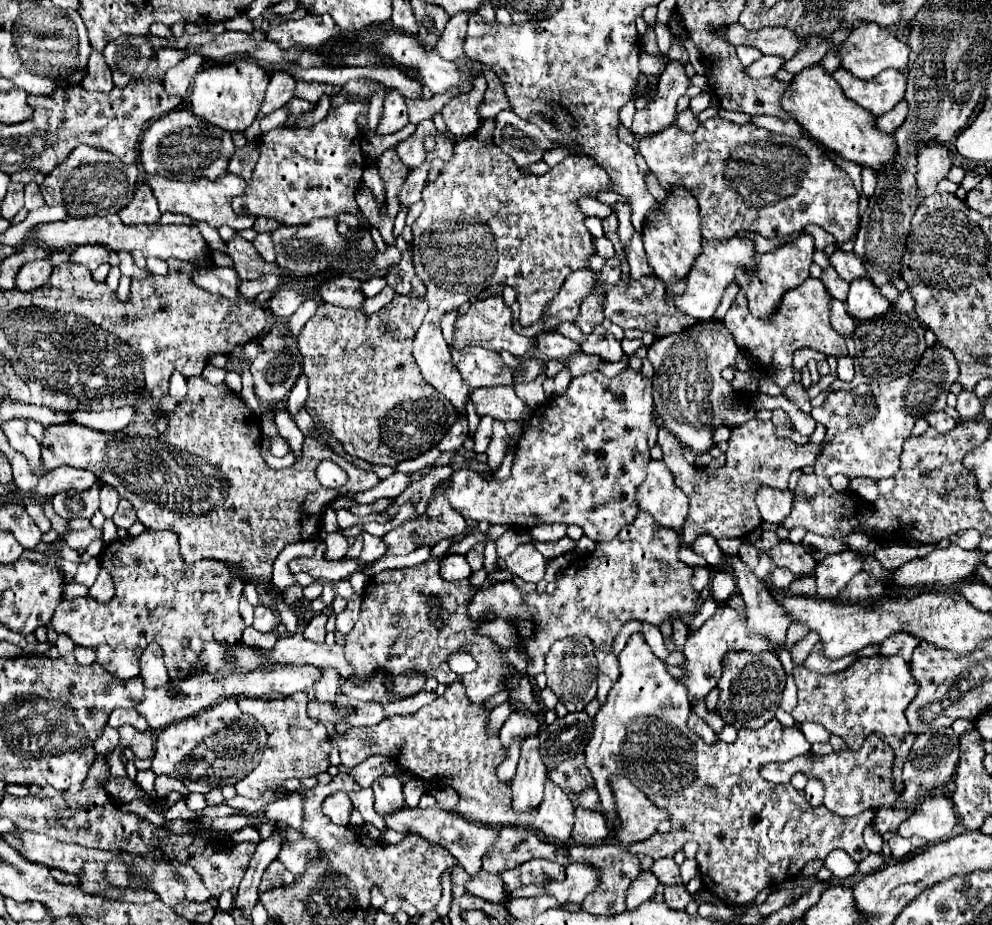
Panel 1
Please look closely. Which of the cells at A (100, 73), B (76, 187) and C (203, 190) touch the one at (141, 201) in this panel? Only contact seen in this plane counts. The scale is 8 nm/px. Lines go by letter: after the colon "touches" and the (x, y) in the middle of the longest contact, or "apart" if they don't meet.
A: apart
B: touches (131, 198)
C: touches (152, 194)

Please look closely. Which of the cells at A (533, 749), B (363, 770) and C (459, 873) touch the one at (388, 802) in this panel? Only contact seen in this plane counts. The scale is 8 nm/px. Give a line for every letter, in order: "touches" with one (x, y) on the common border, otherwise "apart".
A: apart
B: touches (382, 776)
C: apart

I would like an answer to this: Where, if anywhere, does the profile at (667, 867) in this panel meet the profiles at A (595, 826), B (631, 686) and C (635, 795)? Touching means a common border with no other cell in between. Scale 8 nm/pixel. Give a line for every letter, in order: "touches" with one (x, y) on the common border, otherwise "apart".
A: apart
B: touches (664, 857)
C: apart

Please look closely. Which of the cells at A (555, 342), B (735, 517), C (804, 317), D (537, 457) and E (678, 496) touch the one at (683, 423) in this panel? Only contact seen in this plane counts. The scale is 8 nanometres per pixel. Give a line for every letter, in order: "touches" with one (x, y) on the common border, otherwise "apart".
A: apart
B: touches (671, 432)
C: touches (732, 337)
D: touches (652, 399)
E: apart

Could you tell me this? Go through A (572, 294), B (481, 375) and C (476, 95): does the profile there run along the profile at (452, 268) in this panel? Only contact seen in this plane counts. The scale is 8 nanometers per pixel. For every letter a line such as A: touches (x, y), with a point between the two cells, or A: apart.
A: touches (560, 287)
B: touches (459, 371)
C: touches (464, 137)

